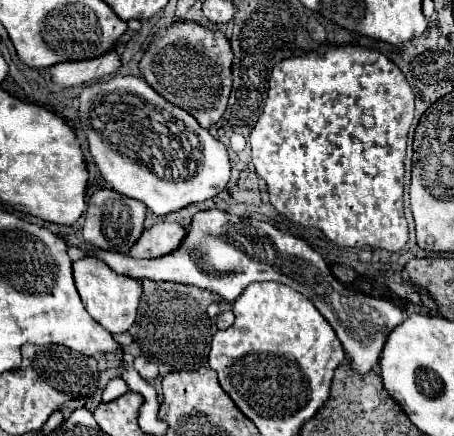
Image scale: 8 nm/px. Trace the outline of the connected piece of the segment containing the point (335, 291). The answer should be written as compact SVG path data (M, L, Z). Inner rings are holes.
M222 210L198 212L192 218L190 232L184 238L182 246L168 256L154 260L136 260L132 256L106 250L94 250L92 254L106 262L118 274L126 274L136 280L168 280L208 288L228 302L234 302L252 282L276 280L280 284L286 284L312 300L312 304L320 310L320 314L338 334L350 364L360 374L378 370L378 358L386 336L404 320L404 312L392 302L360 294L340 284L332 276L324 258L304 240L286 234L266 222L234 216Z

